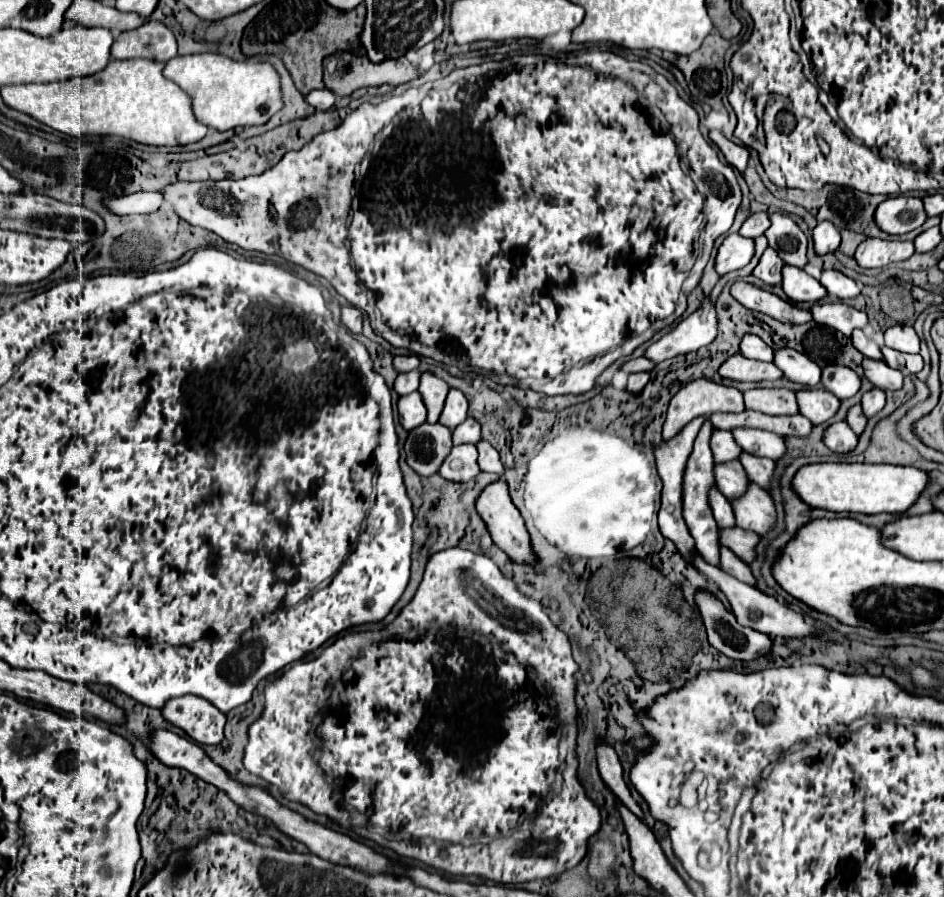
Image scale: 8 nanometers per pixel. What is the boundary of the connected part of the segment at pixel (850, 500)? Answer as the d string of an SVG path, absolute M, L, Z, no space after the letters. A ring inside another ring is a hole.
M807 464L791 480L797 496L811 508L861 514L903 514L927 486L927 474L911 466L881 464Z

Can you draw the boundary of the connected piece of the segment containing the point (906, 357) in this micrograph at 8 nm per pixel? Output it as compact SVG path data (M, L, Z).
M885 344L881 346L881 354L883 354L883 362L891 368L897 368L899 372L903 372L903 376L913 376L923 368L923 358L921 354L905 354L905 352L897 352L887 348Z

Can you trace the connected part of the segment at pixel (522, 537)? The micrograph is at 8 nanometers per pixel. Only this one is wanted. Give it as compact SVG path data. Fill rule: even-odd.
M495 480L491 484L487 484L481 494L477 496L475 502L475 510L481 516L481 520L485 522L493 542L513 560L513 562L535 562L533 550L531 550L531 540L529 540L529 532L523 524L523 518L519 514L519 510L513 506L511 498L509 498L509 490L507 490L507 482L505 480Z

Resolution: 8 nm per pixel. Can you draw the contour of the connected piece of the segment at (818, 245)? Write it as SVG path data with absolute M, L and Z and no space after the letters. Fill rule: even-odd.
M819 222L813 228L813 248L817 254L829 254L839 248L841 236L831 222Z

